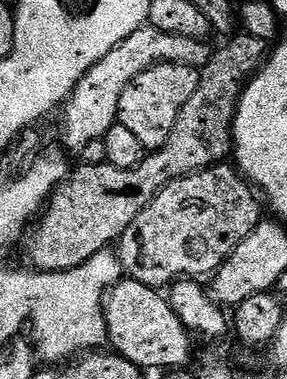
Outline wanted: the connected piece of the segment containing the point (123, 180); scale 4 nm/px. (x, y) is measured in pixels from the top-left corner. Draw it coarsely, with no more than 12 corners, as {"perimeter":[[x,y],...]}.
{"perimeter":[[229,36],[160,149],[80,165],[23,238],[60,273],[115,246],[171,181],[229,160],[265,42]]}

